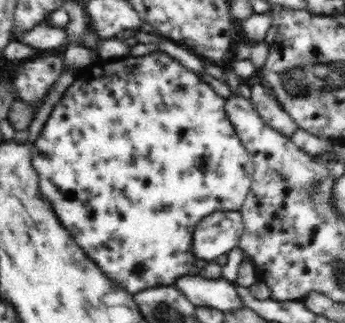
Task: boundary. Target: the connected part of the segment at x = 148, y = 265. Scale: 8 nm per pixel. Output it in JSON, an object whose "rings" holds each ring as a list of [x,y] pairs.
{"rings":[[[150,52],[138,57],[128,54],[126,57],[112,60],[100,59],[78,71],[75,81],[53,106],[40,134],[33,142],[32,165],[38,173],[42,195],[50,201],[50,205],[56,210],[56,216],[68,229],[68,233],[72,234],[72,238],[78,242],[78,246],[86,256],[92,259],[108,278],[112,278],[132,294],[148,288],[174,284],[174,280],[182,276],[198,275],[200,269],[195,265],[198,257],[194,255],[192,249],[192,236],[196,224],[213,212],[238,211],[250,192],[254,164],[226,114],[224,103],[225,99],[198,74],[165,52]]]}

